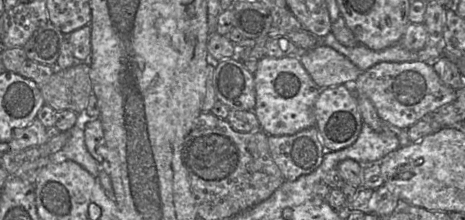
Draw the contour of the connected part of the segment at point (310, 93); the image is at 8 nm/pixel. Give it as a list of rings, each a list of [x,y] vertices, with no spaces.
[[[264,56],[258,60],[254,73],[255,106],[254,114],[260,129],[267,135],[293,135],[316,125],[314,104],[320,93],[298,56],[272,58]]]

